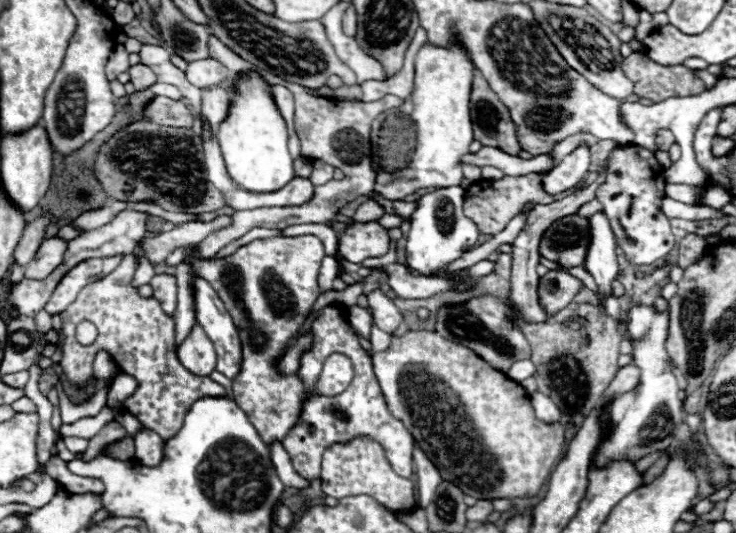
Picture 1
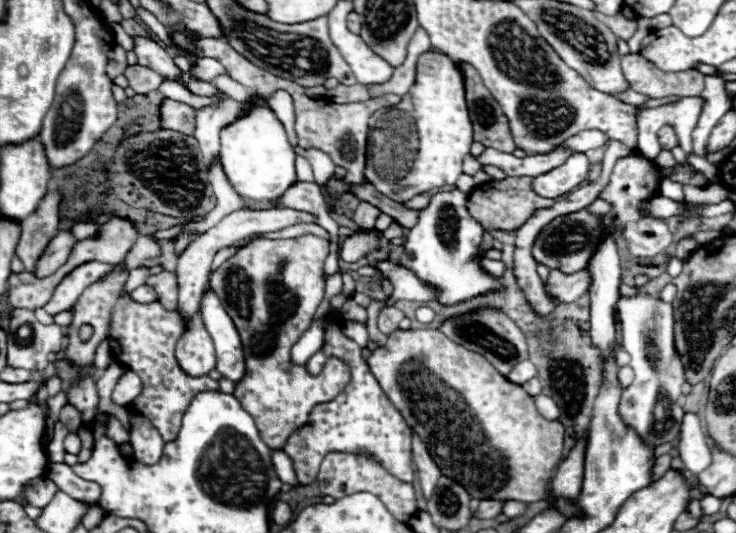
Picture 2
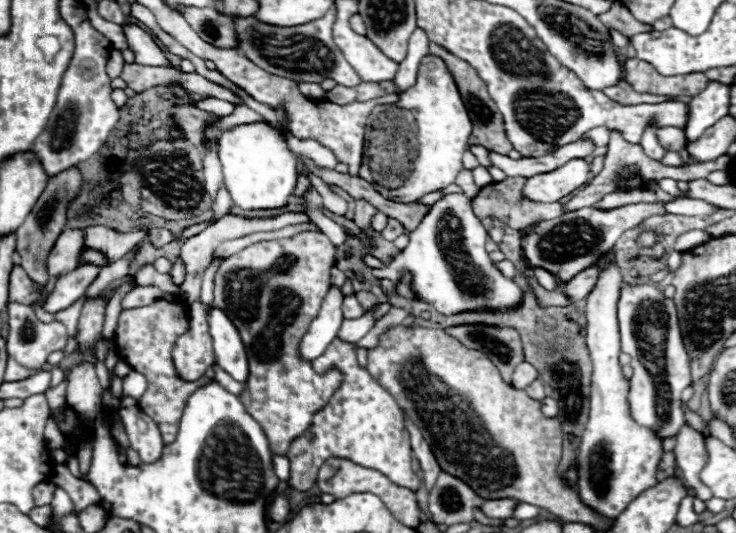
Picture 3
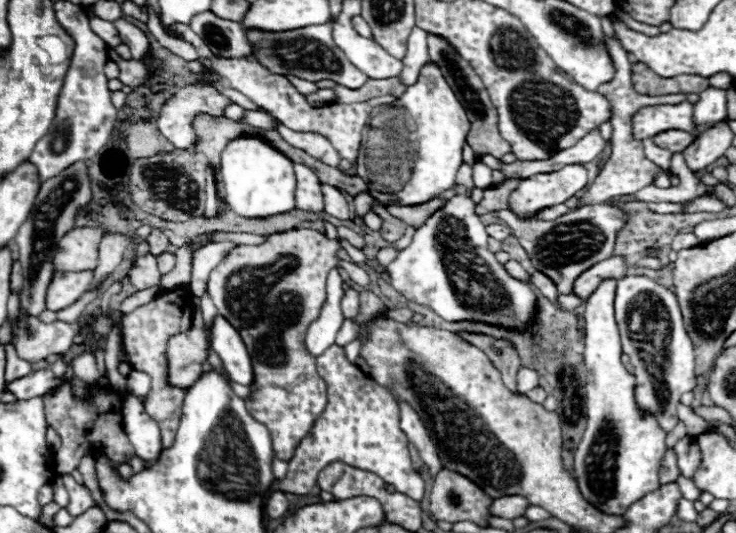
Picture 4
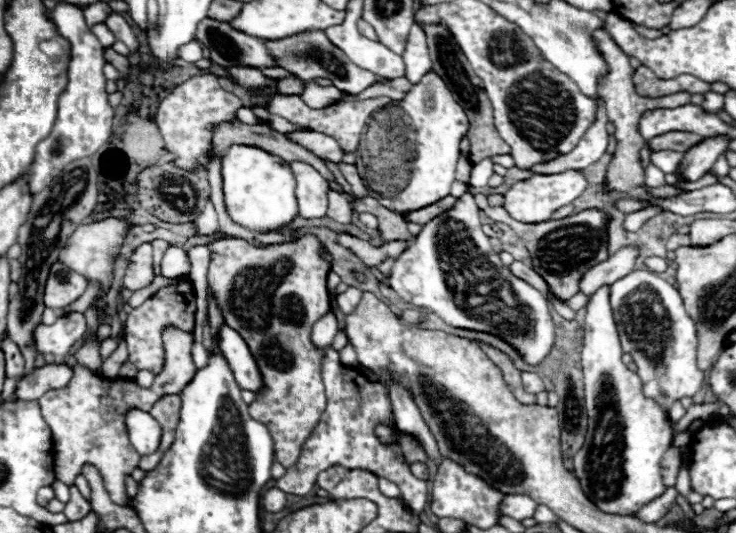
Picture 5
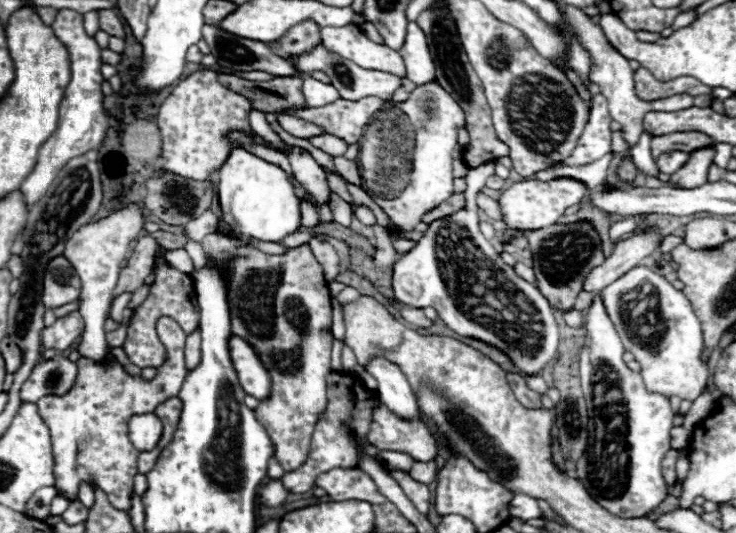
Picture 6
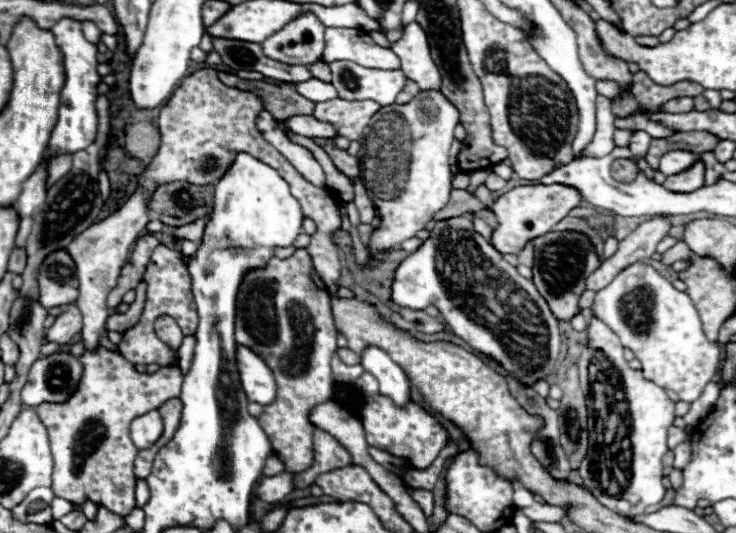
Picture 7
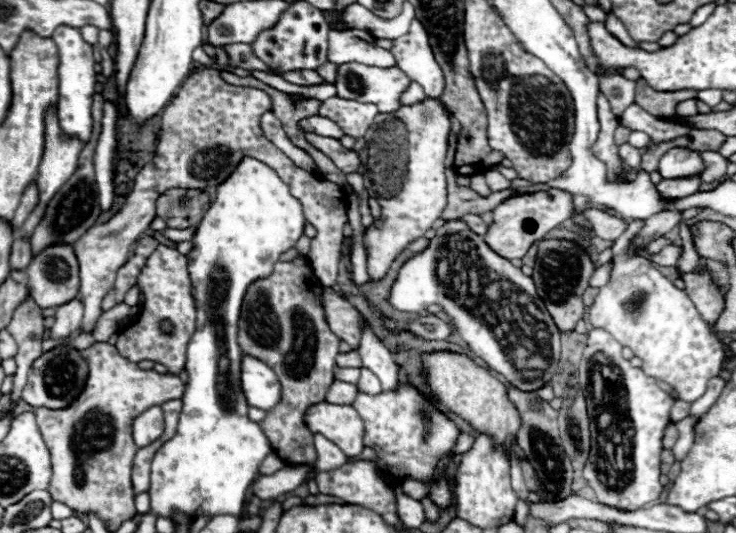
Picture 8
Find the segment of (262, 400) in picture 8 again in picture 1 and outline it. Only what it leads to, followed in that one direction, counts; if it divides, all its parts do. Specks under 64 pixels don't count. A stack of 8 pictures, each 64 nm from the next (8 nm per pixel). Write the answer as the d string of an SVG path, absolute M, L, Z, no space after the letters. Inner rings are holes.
M202 278L196 280L196 320L214 342L218 354L216 370L226 378L234 380L240 374L242 364L238 330L216 290Z

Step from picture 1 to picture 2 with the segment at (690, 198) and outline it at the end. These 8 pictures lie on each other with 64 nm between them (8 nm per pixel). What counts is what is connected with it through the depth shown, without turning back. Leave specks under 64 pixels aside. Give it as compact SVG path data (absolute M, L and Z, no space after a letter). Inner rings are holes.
M660 180L660 194L670 198L670 200L684 200L684 194L682 194L682 186L678 182L672 182L672 180Z

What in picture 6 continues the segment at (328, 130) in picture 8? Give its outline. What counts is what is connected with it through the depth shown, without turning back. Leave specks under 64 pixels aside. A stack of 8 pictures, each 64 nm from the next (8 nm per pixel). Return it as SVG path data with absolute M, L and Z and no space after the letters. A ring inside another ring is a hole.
M282 114L282 116L278 116L278 122L282 124L282 128L286 132L290 132L292 136L298 136L298 138L312 138L312 136L318 136L318 134L326 134L320 126L306 122L302 118L296 118L296 116Z

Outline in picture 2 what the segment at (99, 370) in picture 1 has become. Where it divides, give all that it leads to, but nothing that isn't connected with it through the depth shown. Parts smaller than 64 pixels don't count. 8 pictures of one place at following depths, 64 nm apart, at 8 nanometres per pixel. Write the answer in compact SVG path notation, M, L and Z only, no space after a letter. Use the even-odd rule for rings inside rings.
M100 342L98 348L96 348L96 354L94 354L94 366L98 370L106 370L110 364L112 364L112 352L110 352L110 346L108 342Z

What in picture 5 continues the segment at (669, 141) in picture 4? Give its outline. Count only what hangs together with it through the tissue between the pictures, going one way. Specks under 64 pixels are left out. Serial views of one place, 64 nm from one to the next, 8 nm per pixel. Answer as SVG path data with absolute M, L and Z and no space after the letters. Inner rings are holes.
M666 132L666 136L656 136L654 140L650 140L650 148L654 152L660 150L676 150L676 152L686 152L692 146L700 144L704 138L692 132Z

